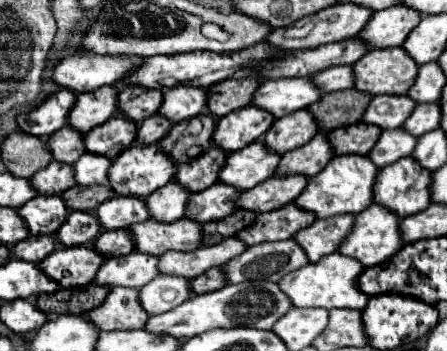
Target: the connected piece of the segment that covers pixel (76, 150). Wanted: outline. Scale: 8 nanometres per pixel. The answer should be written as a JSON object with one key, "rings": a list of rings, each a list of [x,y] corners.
{"rings":[[[62,126],[62,130],[54,132],[46,140],[46,148],[52,152],[52,158],[62,164],[76,162],[78,156],[84,154],[84,142],[82,134],[72,130],[72,126]]]}

